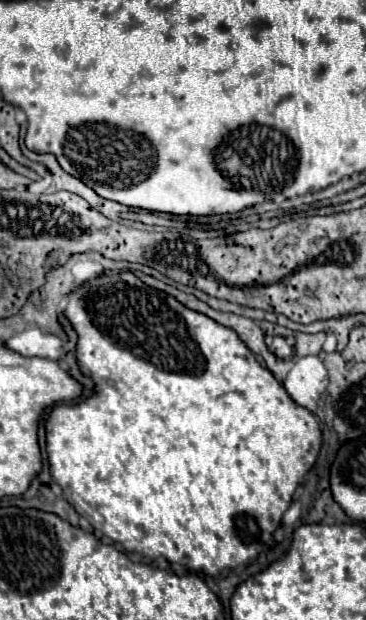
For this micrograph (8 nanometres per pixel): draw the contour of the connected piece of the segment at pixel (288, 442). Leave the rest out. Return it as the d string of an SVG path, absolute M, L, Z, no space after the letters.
M130 271L110 273L80 285L78 297L72 297L66 307L66 317L78 331L76 357L82 371L94 379L96 395L80 405L62 403L52 409L50 419L46 421L46 451L50 473L56 477L56 483L60 483L78 515L84 515L92 527L98 527L98 531L102 531L104 537L120 543L126 553L138 553L148 559L164 557L168 563L180 563L192 573L204 573L212 577L218 577L226 569L246 565L268 547L272 547L272 531L276 533L280 527L282 515L290 507L300 479L316 463L316 457L320 453L322 435L316 417L308 409L296 405L288 393L284 393L282 383L256 361L256 355L248 349L248 345L244 345L244 341L240 341L232 329L218 325L202 313L186 309L172 295L144 285Z

